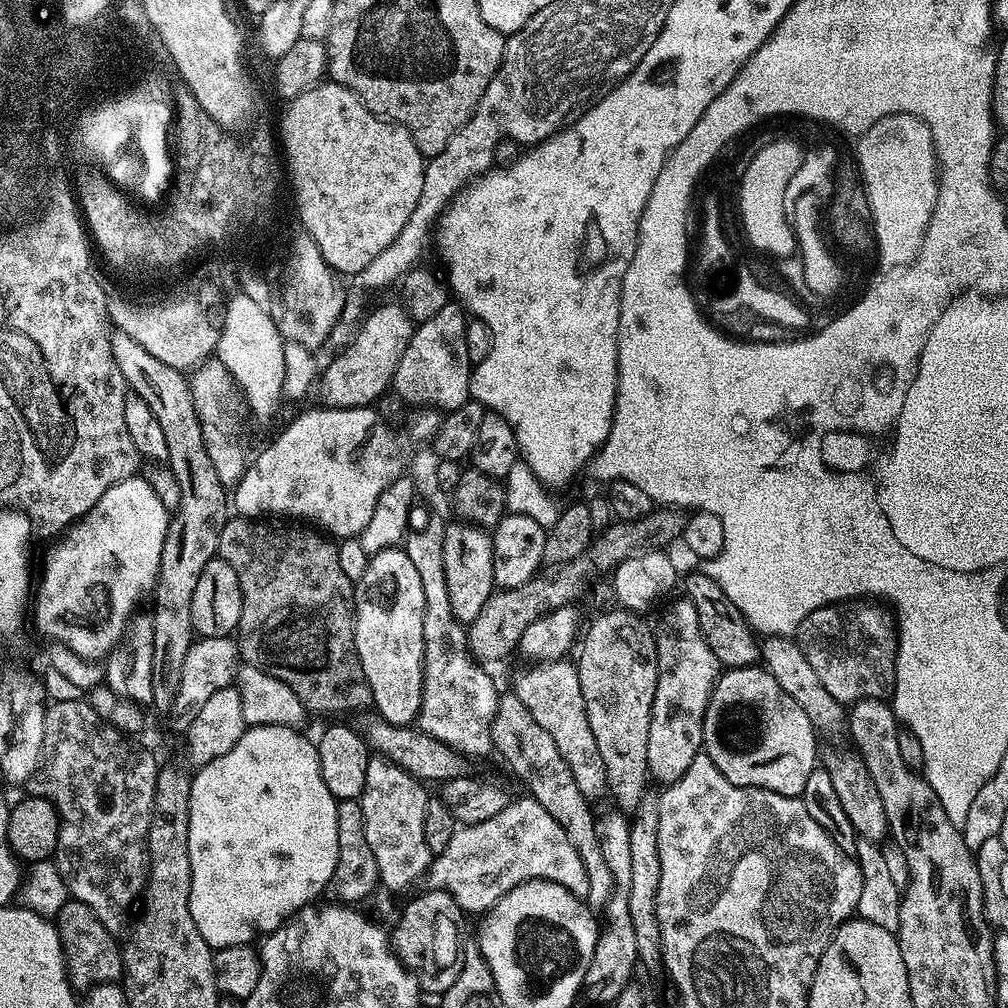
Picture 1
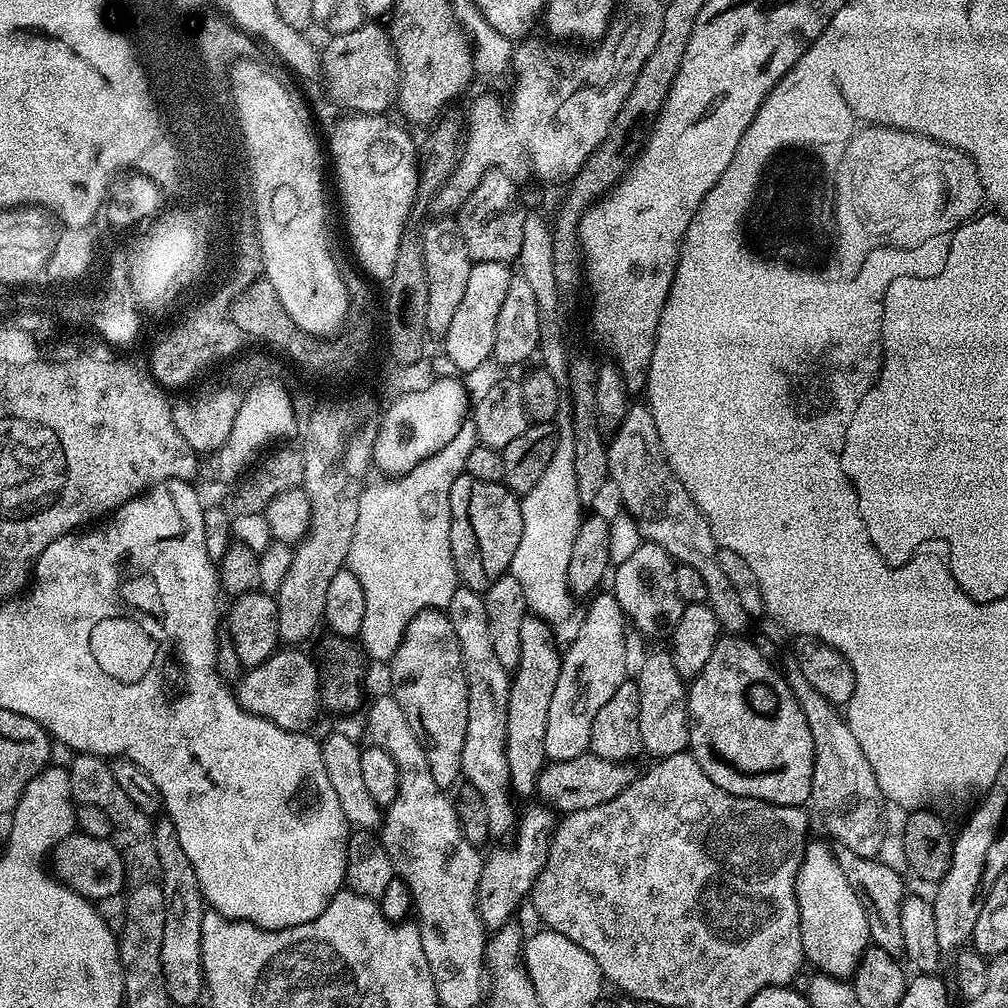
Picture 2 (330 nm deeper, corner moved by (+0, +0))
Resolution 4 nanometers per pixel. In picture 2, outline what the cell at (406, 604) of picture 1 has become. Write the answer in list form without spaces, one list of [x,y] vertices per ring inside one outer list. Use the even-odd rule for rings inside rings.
[[[427,608],[414,614],[398,650],[392,656],[390,667],[392,680],[396,683],[396,701],[402,710],[406,710],[406,718],[410,718],[414,734],[418,734],[418,742],[422,742],[426,750],[430,775],[440,788],[451,789],[462,776],[460,763],[462,745],[466,742],[468,687],[464,666],[460,662],[458,634],[454,634],[454,626],[450,626],[447,611]]]

